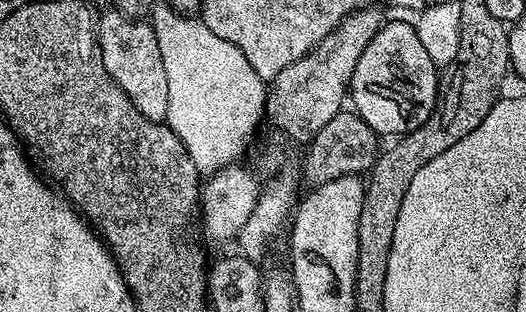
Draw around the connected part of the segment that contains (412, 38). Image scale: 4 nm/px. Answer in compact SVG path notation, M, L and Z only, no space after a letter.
M385 21L380 31L370 40L370 44L366 44L362 56L358 56L358 64L354 64L350 85L351 109L373 129L375 134L399 136L414 132L414 128L426 124L426 120L432 118L432 113L436 111L436 96L439 93L438 67L434 64L434 60L430 60L430 55L427 54L426 47L422 45L422 40L418 40L415 25L411 21Z

